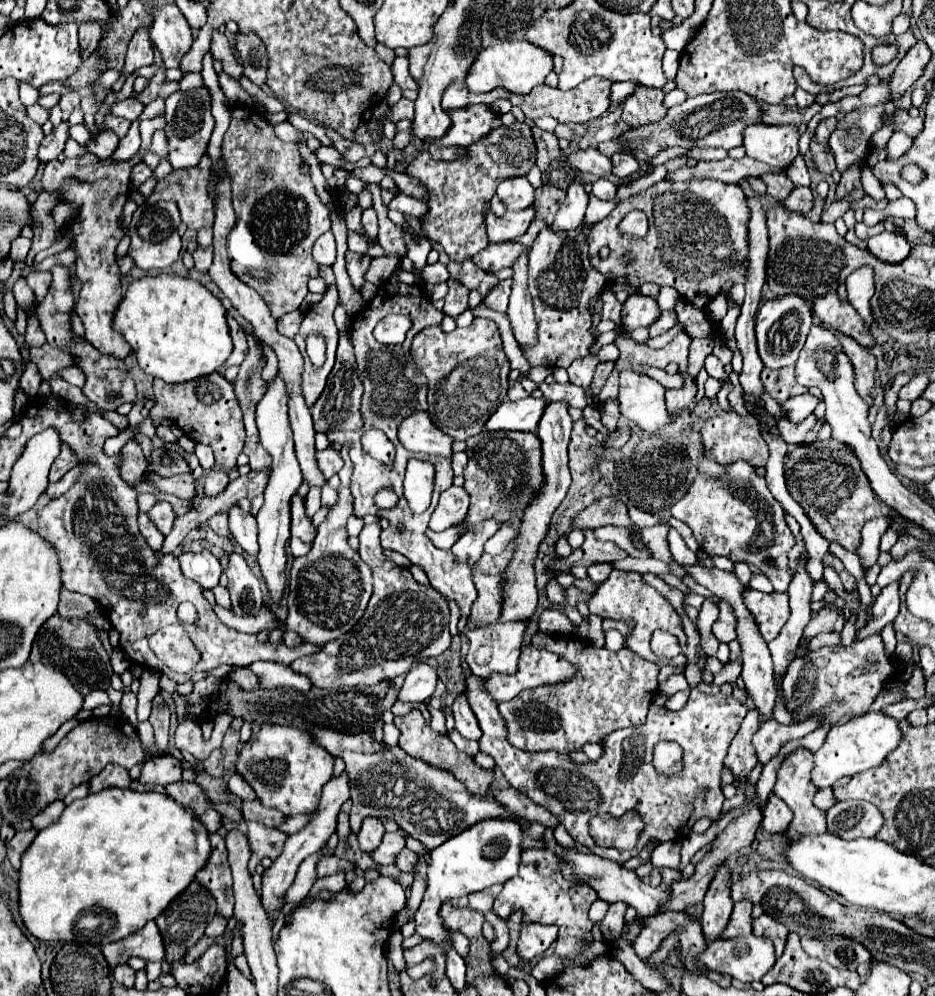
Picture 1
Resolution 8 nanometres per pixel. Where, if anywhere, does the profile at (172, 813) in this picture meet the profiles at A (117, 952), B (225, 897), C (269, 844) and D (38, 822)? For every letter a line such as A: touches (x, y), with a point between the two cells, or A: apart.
A: touches (128, 935)
B: touches (207, 858)
C: apart
D: touches (54, 821)

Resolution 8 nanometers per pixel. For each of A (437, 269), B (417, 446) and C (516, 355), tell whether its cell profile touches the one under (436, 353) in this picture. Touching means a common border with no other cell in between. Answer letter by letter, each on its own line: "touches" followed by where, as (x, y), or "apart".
A: apart
B: touches (438, 428)
C: touches (500, 336)

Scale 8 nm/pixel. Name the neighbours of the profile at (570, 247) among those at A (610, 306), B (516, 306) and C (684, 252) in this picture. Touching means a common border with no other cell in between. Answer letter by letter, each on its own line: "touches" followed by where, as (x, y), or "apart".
A: touches (596, 296)
B: touches (531, 301)
C: touches (589, 258)

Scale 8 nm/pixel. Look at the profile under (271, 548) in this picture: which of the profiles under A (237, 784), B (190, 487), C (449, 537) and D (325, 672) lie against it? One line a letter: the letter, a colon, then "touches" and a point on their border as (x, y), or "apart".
A: apart
B: apart
C: apart
D: apart

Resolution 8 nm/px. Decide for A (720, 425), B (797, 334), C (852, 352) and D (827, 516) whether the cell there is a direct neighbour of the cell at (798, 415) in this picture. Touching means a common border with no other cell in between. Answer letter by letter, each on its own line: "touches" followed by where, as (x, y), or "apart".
A: apart
B: apart
C: apart
D: apart

